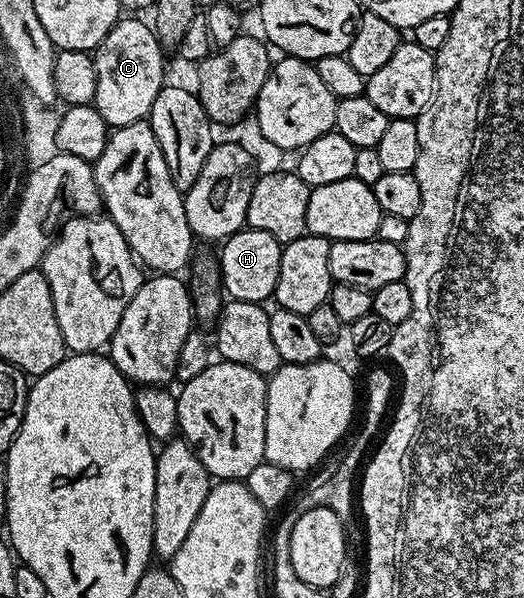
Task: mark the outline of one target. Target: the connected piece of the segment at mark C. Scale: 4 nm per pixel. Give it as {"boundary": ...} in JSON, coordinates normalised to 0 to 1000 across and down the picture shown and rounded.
{"boundary":[[[233,28],[204,54],[204,60],[185,75],[177,90],[177,105],[185,122],[185,152],[177,162],[176,176],[183,177],[189,194],[197,194],[200,206],[210,214],[258,207],[260,204],[279,202],[296,174],[296,161],[303,161],[309,144],[317,142],[315,130],[315,90],[317,85],[300,64],[300,54],[282,35],[267,37],[267,28]]]}

